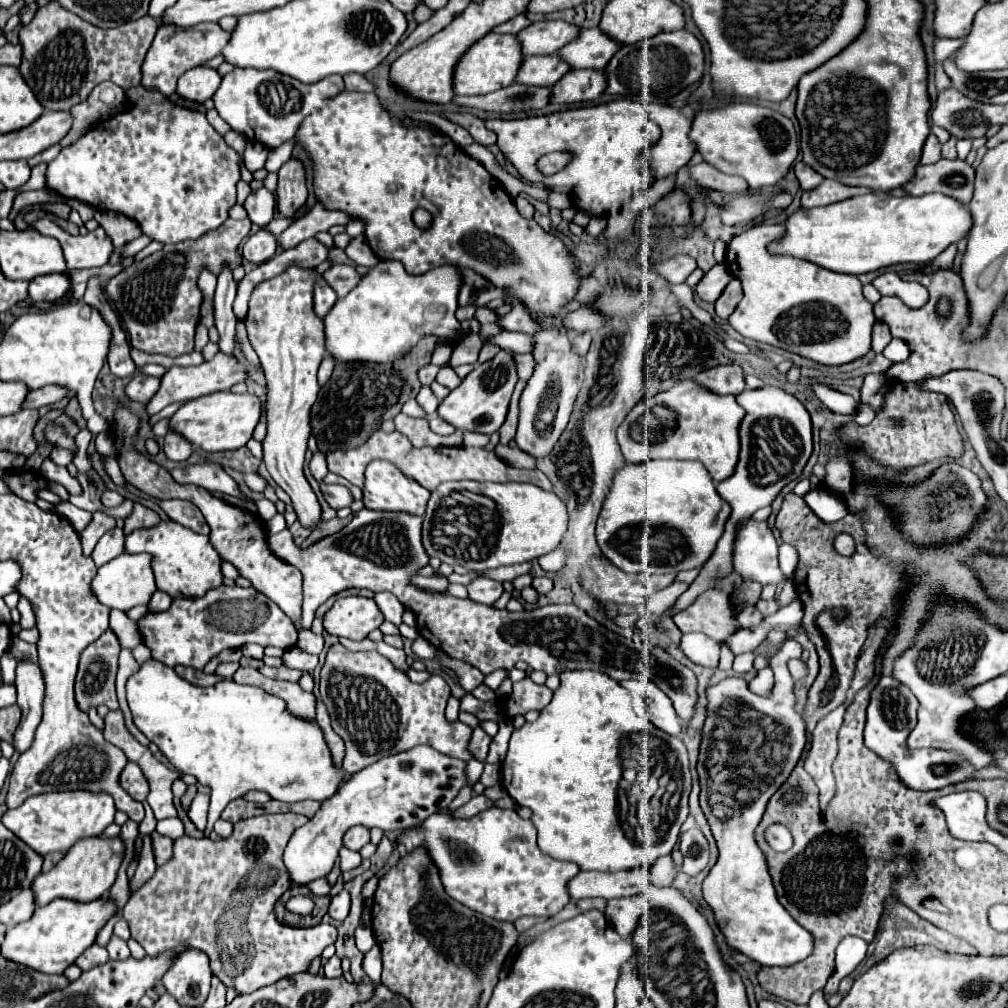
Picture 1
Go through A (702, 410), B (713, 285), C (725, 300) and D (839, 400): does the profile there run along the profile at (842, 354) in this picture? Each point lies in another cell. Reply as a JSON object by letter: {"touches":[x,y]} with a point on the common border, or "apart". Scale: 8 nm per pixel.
{"A":"apart","B":{"touches":[729,269]},"C":{"touches":[742,296]},"D":"apart"}

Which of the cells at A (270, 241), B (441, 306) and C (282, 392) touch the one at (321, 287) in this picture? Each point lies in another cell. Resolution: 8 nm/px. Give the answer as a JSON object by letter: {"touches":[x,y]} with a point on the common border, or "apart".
{"A":"apart","B":{"touches":[330,309]},"C":{"touches":[313,301]}}

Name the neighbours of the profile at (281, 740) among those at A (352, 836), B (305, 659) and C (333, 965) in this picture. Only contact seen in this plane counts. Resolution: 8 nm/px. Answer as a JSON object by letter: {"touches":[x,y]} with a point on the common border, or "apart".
{"A":"apart","B":"apart","C":"apart"}

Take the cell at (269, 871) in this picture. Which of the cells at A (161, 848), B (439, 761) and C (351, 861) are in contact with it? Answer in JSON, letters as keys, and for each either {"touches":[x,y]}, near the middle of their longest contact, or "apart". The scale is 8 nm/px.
{"A":{"touches":[171,855]},"B":{"touches":[284,850]},"C":"apart"}

